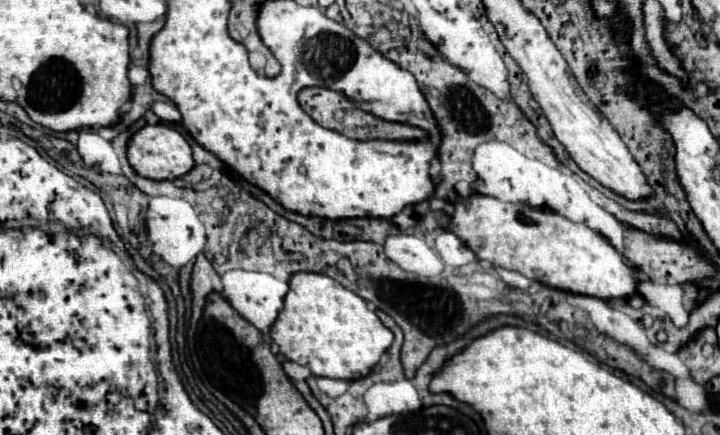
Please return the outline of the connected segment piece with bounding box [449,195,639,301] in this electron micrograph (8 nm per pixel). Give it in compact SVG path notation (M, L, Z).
M471 195L455 203L449 229L477 253L477 259L517 271L553 289L605 301L639 295L639 279L631 263L603 235L557 213L531 209L521 203L503 203L487 195Z

